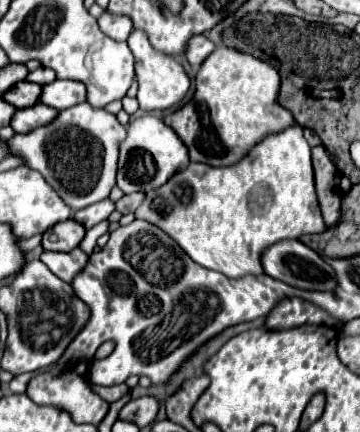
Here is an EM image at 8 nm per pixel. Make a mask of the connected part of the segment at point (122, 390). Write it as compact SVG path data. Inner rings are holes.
M123 383L123 385L115 385L115 387L95 387L95 385L93 385L93 389L95 389L95 393L97 393L99 397L103 397L103 399L109 401L109 403L121 399L121 397L129 391L129 387L127 387L125 383Z

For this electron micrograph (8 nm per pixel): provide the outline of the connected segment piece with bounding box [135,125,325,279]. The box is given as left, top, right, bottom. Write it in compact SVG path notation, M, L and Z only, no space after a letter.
M291 125L279 133L269 133L255 147L251 147L251 151L241 161L229 167L189 163L165 185L145 193L143 203L135 211L135 219L149 221L163 229L201 267L221 271L223 275L233 279L251 273L261 275L261 249L281 239L299 239L305 233L321 233L321 229L325 229L315 195L311 147L303 137L303 129L299 125Z

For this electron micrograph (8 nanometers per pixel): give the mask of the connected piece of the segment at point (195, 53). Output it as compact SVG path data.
M195 35L195 37L191 37L191 39L187 41L185 57L187 57L187 61L191 63L191 67L197 71L199 65L201 65L201 61L205 61L205 57L207 57L213 49L215 49L215 45L213 45L207 37Z

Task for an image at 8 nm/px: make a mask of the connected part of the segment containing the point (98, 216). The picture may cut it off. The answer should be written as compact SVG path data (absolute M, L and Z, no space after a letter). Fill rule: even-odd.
M103 199L103 201L99 201L99 203L93 203L93 205L89 205L89 207L81 209L81 211L77 211L77 213L73 215L73 219L75 219L77 223L81 223L85 229L89 229L89 227L93 227L95 223L107 219L107 217L113 213L113 205L115 205L113 201Z

